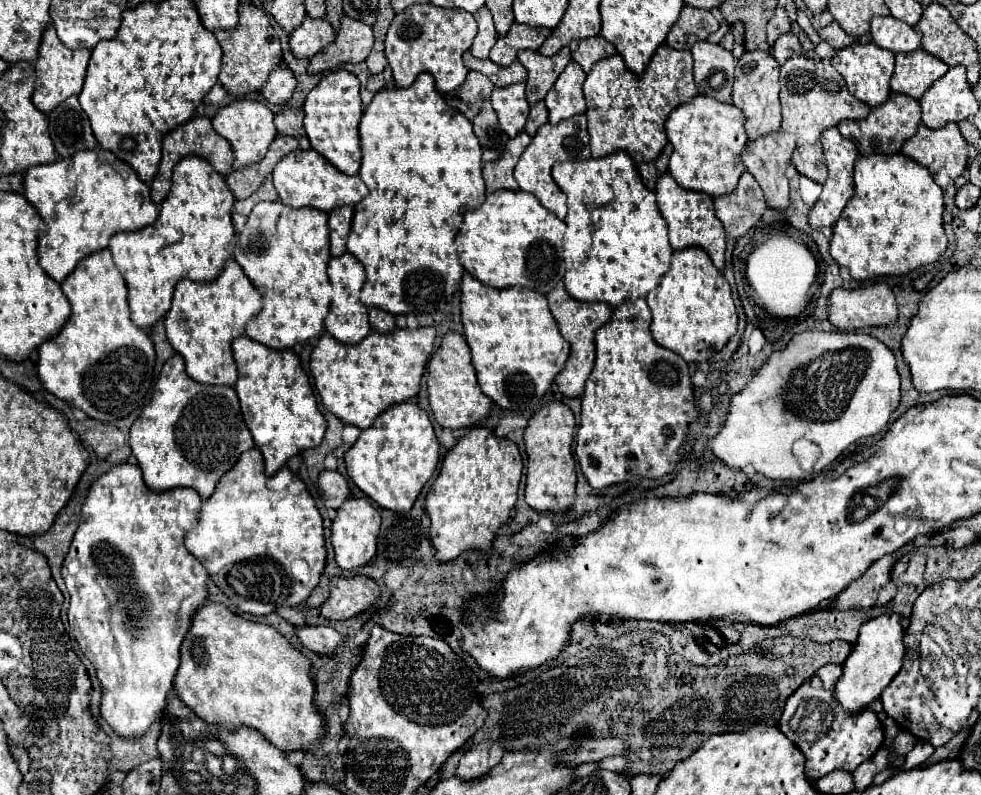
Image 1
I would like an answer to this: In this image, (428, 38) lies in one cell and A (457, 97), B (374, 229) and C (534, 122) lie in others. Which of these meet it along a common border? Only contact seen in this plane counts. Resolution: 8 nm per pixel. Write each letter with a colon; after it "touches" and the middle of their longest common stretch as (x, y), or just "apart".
A: touches (459, 85)
B: touches (416, 78)
C: apart

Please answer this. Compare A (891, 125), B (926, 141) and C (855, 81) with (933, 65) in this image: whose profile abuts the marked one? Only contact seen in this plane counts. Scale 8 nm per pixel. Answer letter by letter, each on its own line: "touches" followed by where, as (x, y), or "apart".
A: touches (905, 94)
B: apart
C: touches (892, 72)

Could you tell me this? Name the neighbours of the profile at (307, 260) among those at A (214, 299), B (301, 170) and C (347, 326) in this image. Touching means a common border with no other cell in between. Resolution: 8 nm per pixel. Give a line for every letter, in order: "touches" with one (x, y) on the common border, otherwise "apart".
A: touches (254, 287)
B: touches (301, 207)
C: touches (332, 291)

